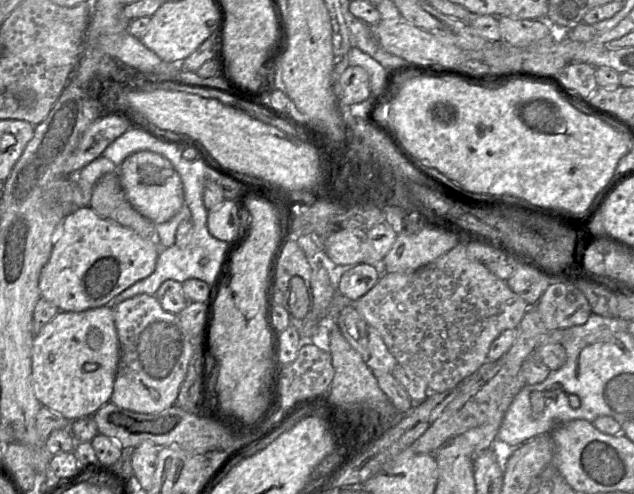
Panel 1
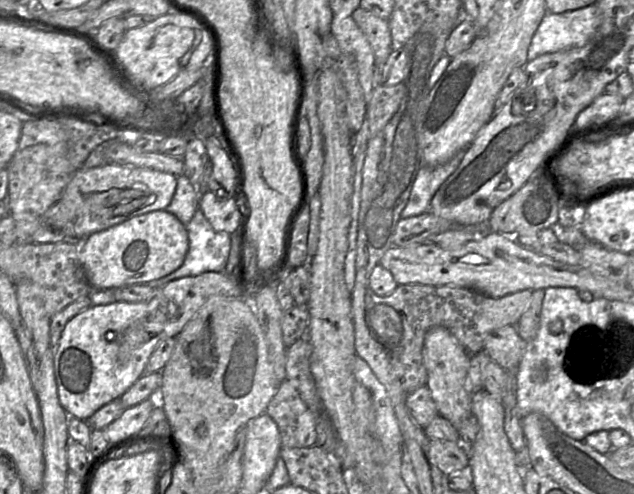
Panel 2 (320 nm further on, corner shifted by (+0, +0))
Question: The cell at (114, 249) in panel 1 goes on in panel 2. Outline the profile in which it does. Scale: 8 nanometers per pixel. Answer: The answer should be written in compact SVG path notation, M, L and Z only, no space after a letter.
M164 209L135 216L89 235L78 246L78 256L93 290L115 290L169 275L183 264L188 249L186 226Z

